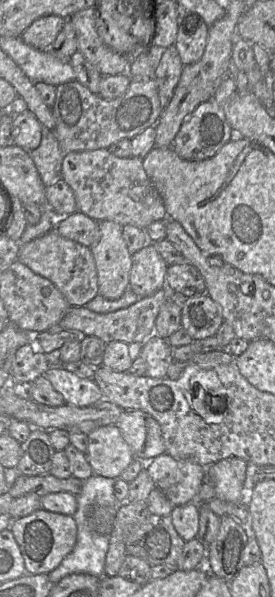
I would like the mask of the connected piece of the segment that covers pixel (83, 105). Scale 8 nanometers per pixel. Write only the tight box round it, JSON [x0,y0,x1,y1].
[52,78,163,154]

